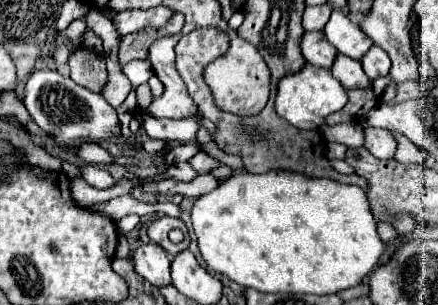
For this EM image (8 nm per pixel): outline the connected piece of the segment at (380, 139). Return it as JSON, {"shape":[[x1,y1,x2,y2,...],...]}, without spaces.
{"shape":[[366,127,366,145,374,157,378,159,392,159,396,153,396,139,388,129]]}

